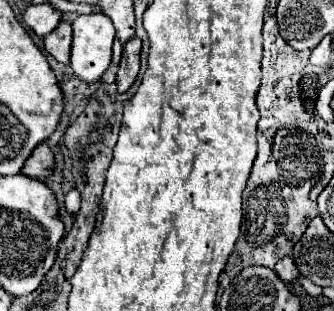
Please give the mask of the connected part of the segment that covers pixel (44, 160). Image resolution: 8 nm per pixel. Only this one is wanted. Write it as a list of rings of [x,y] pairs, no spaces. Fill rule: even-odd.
[[[41,143],[29,157],[29,161],[23,167],[23,173],[35,179],[45,179],[53,173],[55,167],[55,155],[47,143]]]

